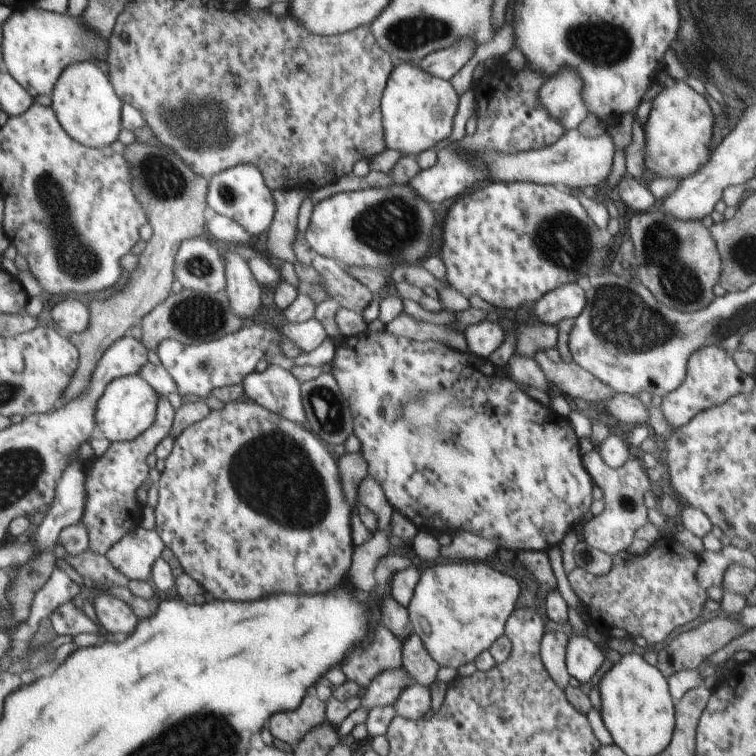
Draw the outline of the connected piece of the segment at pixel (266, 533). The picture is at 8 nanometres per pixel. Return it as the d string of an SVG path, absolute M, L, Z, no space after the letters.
M250 399L230 401L222 410L212 411L204 420L186 427L175 438L172 451L165 460L165 468L157 482L159 493L155 507L155 531L174 552L184 573L199 582L205 593L212 594L218 600L252 602L274 592L324 594L334 590L350 570L350 556L354 552L350 526L351 508L343 495L336 460L324 446L324 441L306 426L274 414Z

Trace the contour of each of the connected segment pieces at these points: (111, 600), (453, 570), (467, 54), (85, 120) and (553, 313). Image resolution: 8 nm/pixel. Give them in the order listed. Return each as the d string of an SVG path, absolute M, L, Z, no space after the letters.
M101 593L93 599L96 616L99 624L104 630L116 634L116 632L124 632L124 634L132 634L136 624L134 612L120 600L119 597L109 593Z
M462 561L434 564L421 573L407 606L413 632L424 643L430 656L440 667L460 668L462 664L474 662L475 658L488 651L494 641L505 634L507 618L516 610L516 600L520 596L518 582L512 576L503 574L488 566L486 562Z
M470 35L463 36L447 49L425 56L417 65L438 78L450 79L474 56L477 44Z
M80 61L68 65L58 77L50 94L52 108L64 129L84 146L101 149L108 147L120 132L120 108L122 101L112 90L105 69L92 61Z
M568 283L538 299L534 303L533 316L541 323L557 326L563 319L578 317L584 306L585 291L578 283Z

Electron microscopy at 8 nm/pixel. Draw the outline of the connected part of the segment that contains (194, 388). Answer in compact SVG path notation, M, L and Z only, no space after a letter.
M246 323L238 332L223 336L218 340L195 345L186 345L178 339L166 339L155 350L166 372L174 379L180 395L194 394L206 398L215 388L240 385L241 380L255 370L258 360L266 360L269 365L278 365L289 370L294 359L283 356L281 343L283 337L274 329Z

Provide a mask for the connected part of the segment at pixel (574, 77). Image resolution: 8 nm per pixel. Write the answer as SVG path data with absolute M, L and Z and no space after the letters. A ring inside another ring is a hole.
M564 66L537 92L539 104L565 131L577 129L589 113L582 100L582 85L577 72Z

